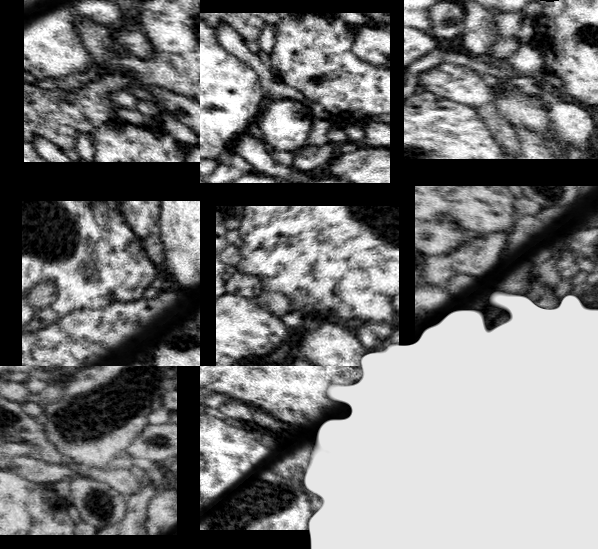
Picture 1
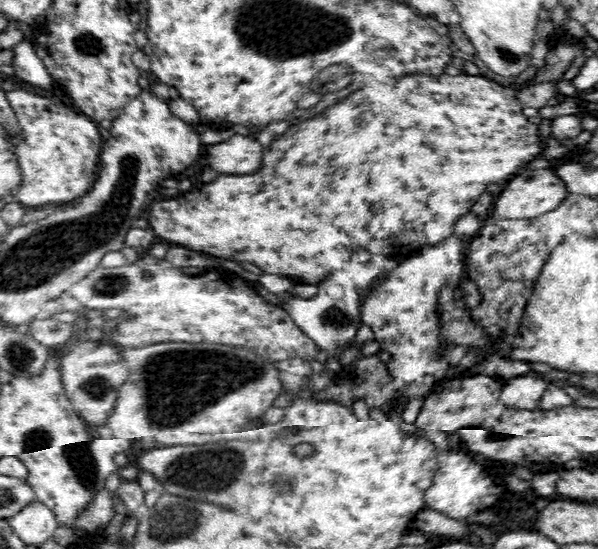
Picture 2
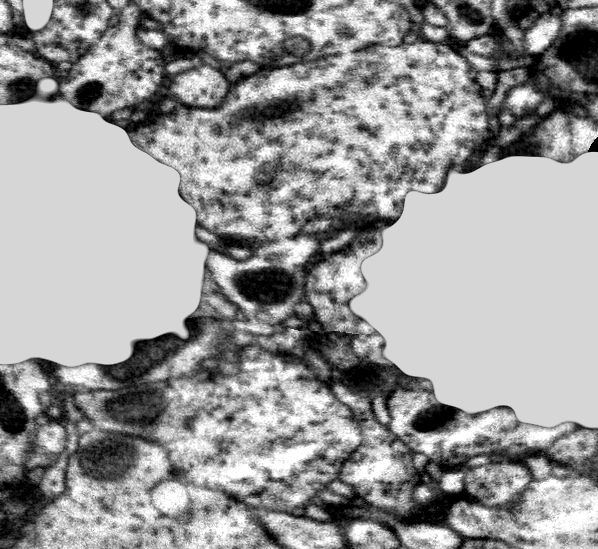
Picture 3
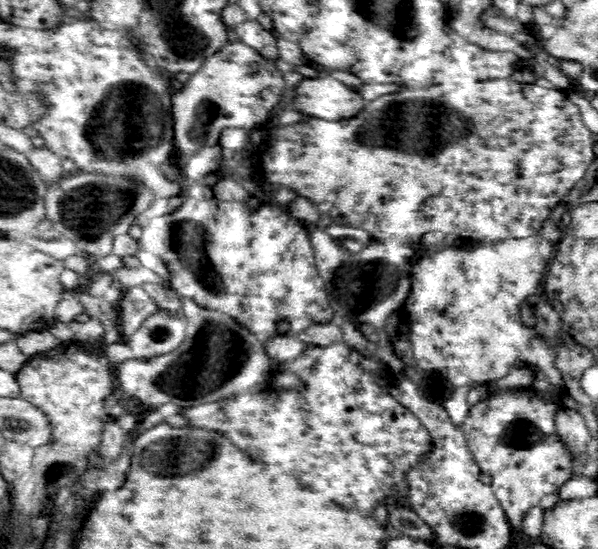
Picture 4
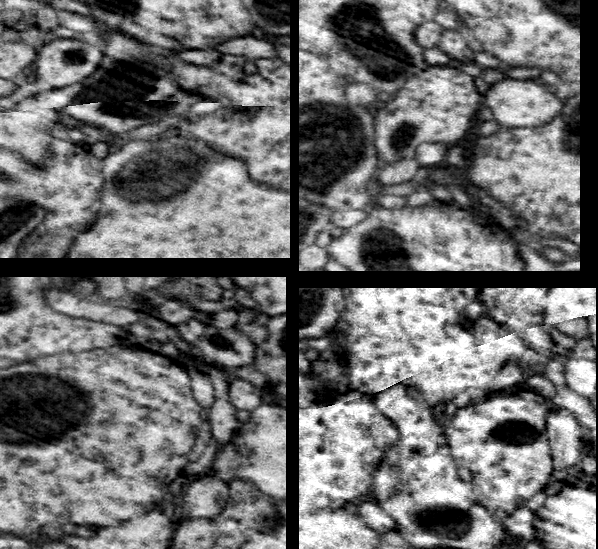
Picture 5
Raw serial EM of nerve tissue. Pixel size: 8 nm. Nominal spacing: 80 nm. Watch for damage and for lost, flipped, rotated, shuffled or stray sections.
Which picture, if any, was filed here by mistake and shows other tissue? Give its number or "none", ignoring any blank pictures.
none

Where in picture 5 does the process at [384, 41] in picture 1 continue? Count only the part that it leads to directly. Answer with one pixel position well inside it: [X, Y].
[564, 432]

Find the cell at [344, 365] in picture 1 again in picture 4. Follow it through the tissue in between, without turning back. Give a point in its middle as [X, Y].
[322, 98]

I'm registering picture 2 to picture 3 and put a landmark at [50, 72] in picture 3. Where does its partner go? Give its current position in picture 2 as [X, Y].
[93, 132]

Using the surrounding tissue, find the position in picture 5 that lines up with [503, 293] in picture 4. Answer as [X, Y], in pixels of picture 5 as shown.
[435, 308]

